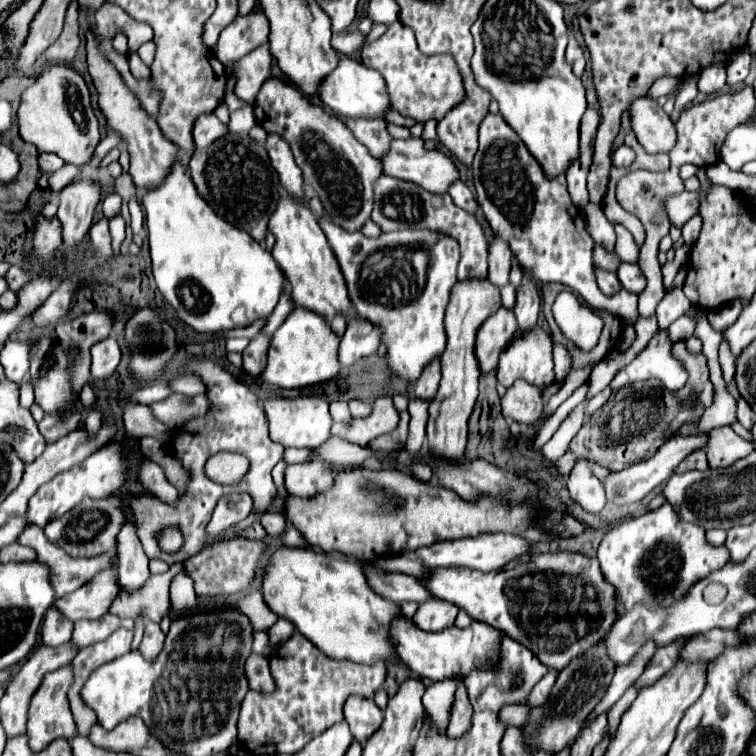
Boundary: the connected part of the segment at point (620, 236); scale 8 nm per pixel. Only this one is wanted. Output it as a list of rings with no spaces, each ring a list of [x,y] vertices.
[[[614,225],[616,229],[616,253],[620,255],[622,261],[630,261],[630,263],[638,263],[640,261],[640,247],[634,243],[632,235],[624,229]]]

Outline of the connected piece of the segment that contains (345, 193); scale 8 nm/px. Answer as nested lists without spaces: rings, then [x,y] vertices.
[[[270,77],[262,85],[254,103],[254,115],[268,133],[280,135],[292,147],[296,163],[304,171],[304,183],[320,197],[332,223],[346,231],[360,231],[372,213],[374,183],[384,175],[382,161],[368,153],[344,121],[304,99],[300,91],[286,81],[282,83],[282,79]]]

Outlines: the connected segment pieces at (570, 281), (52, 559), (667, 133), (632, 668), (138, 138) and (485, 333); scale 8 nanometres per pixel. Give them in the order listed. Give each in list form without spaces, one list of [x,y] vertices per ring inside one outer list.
[[[502,115],[484,117],[480,125],[480,149],[474,157],[472,173],[476,197],[490,227],[508,243],[512,255],[526,273],[542,283],[562,283],[570,287],[594,309],[604,309],[630,321],[638,319],[638,295],[622,289],[620,299],[612,299],[602,295],[598,289],[592,269],[594,241],[576,207],[572,217],[572,199],[566,191],[566,177],[560,175],[560,179],[544,179],[544,171],[540,171],[536,159],[532,159],[522,139],[518,139]]]
[[[30,525],[18,537],[20,543],[36,549],[38,559],[52,567],[52,583],[56,589],[56,597],[76,591],[86,581],[90,581],[96,573],[112,567],[116,563],[116,553],[98,555],[98,557],[70,557],[62,547],[54,545],[46,539],[40,527]]]
[[[640,97],[630,107],[632,131],[648,153],[670,153],[676,145],[676,127],[654,99]]]
[[[646,643],[646,645],[644,645],[644,651],[640,651],[640,655],[636,655],[636,659],[634,659],[628,667],[616,669],[614,679],[612,679],[612,683],[610,683],[606,695],[604,695],[602,701],[592,709],[592,713],[588,715],[586,723],[590,723],[592,719],[596,719],[598,715],[602,715],[604,711],[606,711],[606,713],[610,711],[610,707],[624,695],[624,691],[640,677],[640,671],[644,671],[644,667],[646,667],[646,663],[652,659],[654,651],[656,651],[656,647],[652,647],[652,643]]]
[[[92,31],[86,33],[86,39],[88,39],[88,45],[86,45],[88,69],[90,69],[90,75],[92,75],[96,91],[98,91],[98,105],[104,111],[108,123],[124,137],[124,145],[130,153],[128,173],[132,175],[136,189],[140,193],[152,191],[152,189],[160,187],[160,183],[168,177],[174,163],[182,163],[188,169],[190,157],[182,155],[174,143],[168,143],[166,139],[162,139],[158,123],[140,109],[140,103],[136,103],[134,93],[128,91],[128,87],[124,87],[124,83],[120,83],[120,75],[116,75],[116,71],[112,71],[112,63],[104,63],[104,59],[100,59],[100,51],[96,51],[96,43],[92,43]]]
[[[500,307],[480,325],[474,345],[480,373],[490,373],[498,367],[498,357],[512,343],[514,335],[516,335],[514,311],[508,311],[504,307]]]

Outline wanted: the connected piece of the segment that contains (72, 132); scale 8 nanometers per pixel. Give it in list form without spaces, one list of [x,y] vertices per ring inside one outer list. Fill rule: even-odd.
[[[46,67],[38,81],[22,93],[18,109],[20,137],[38,147],[38,151],[56,151],[66,163],[84,165],[92,159],[100,143],[98,119],[90,107],[90,93],[84,79],[72,67]]]

